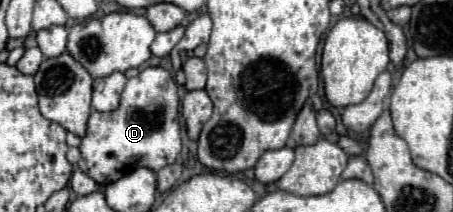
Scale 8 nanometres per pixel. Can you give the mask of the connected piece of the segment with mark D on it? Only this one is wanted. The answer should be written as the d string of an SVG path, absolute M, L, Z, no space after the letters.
M146 67L136 77L128 79L118 111L110 111L110 113L92 111L88 121L88 133L80 143L80 151L82 151L82 157L78 161L80 169L86 175L90 175L96 183L108 185L134 167L148 167L152 171L160 171L164 165L172 165L182 148L179 108L176 79L164 67Z

